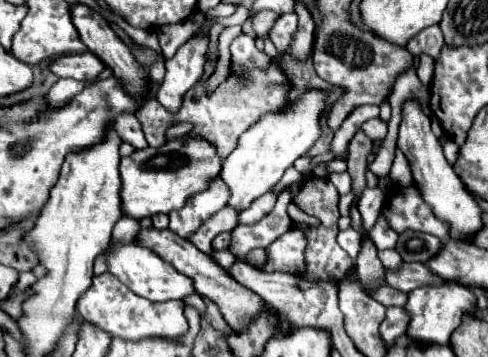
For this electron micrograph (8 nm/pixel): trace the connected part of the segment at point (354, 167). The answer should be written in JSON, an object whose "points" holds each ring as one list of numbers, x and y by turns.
{"points":[[359,130,347,148,347,166,349,166,349,174,353,178,353,192,357,196,361,196,361,192,365,190,365,170,367,170,367,156,369,152,375,150,375,144,371,142,371,138,365,136,363,130]]}

